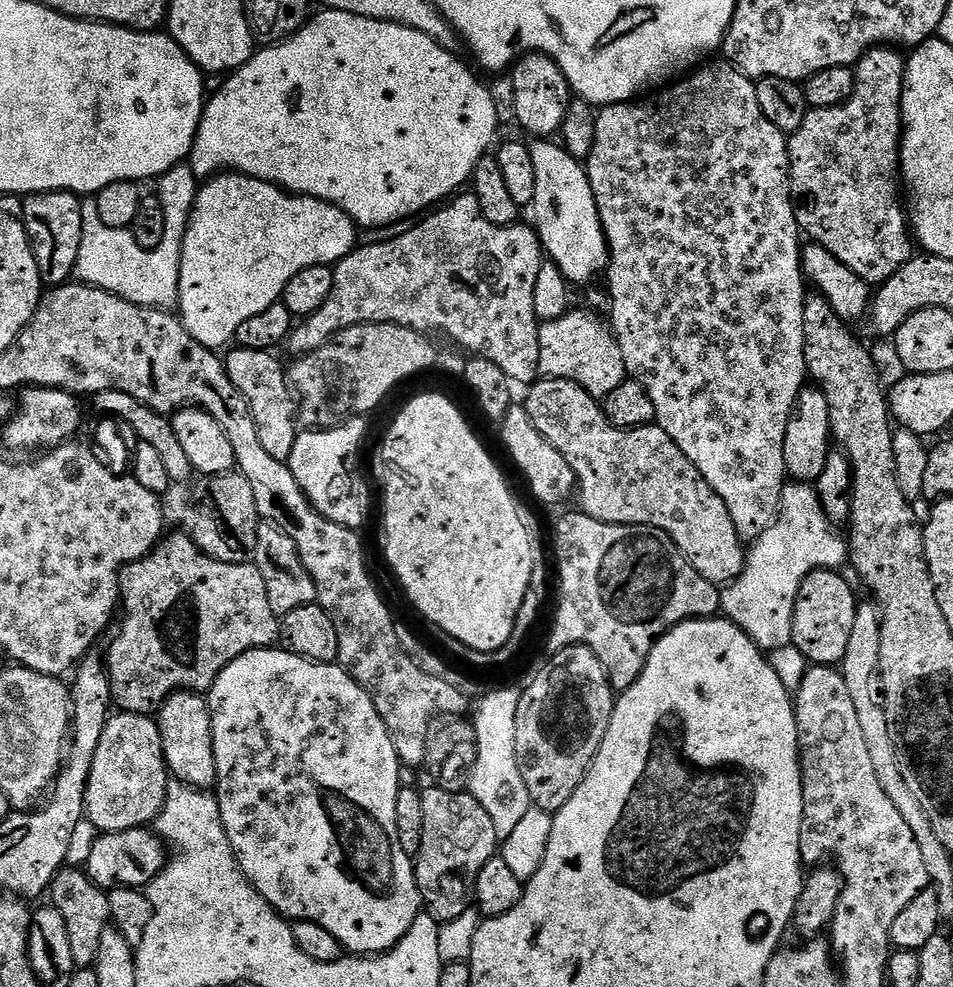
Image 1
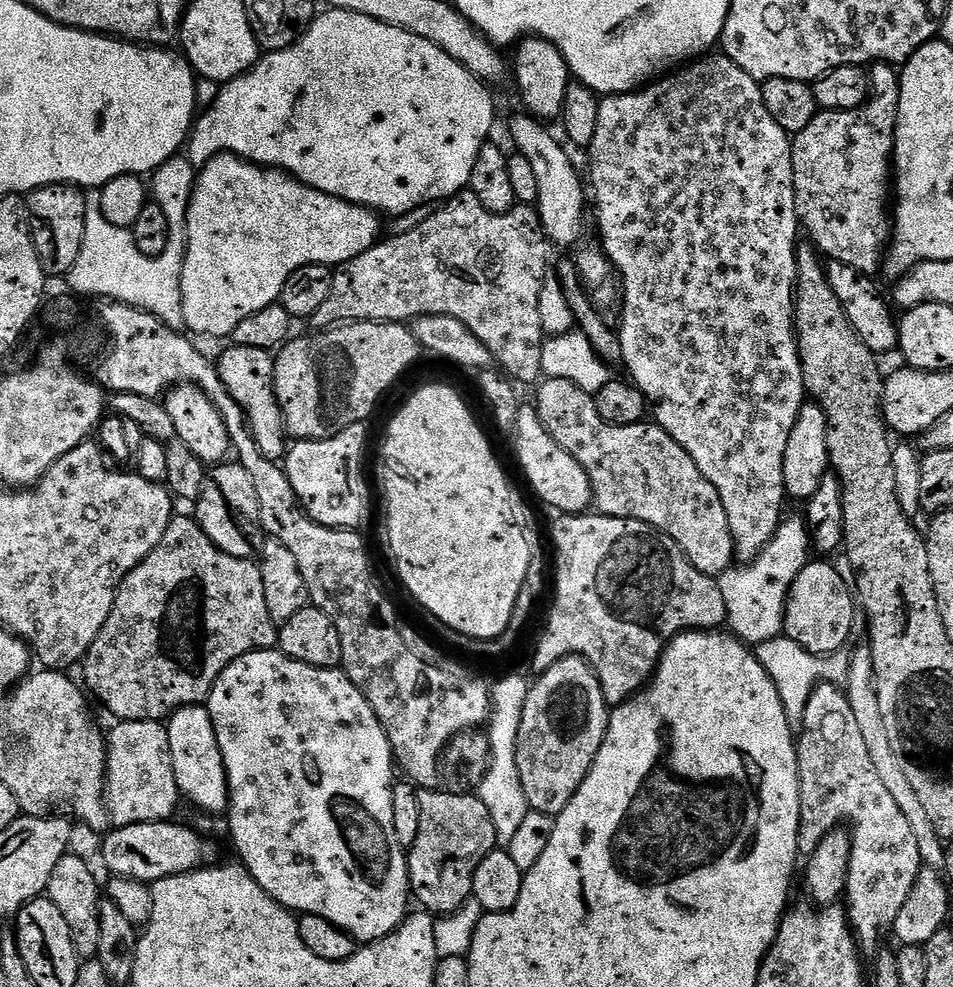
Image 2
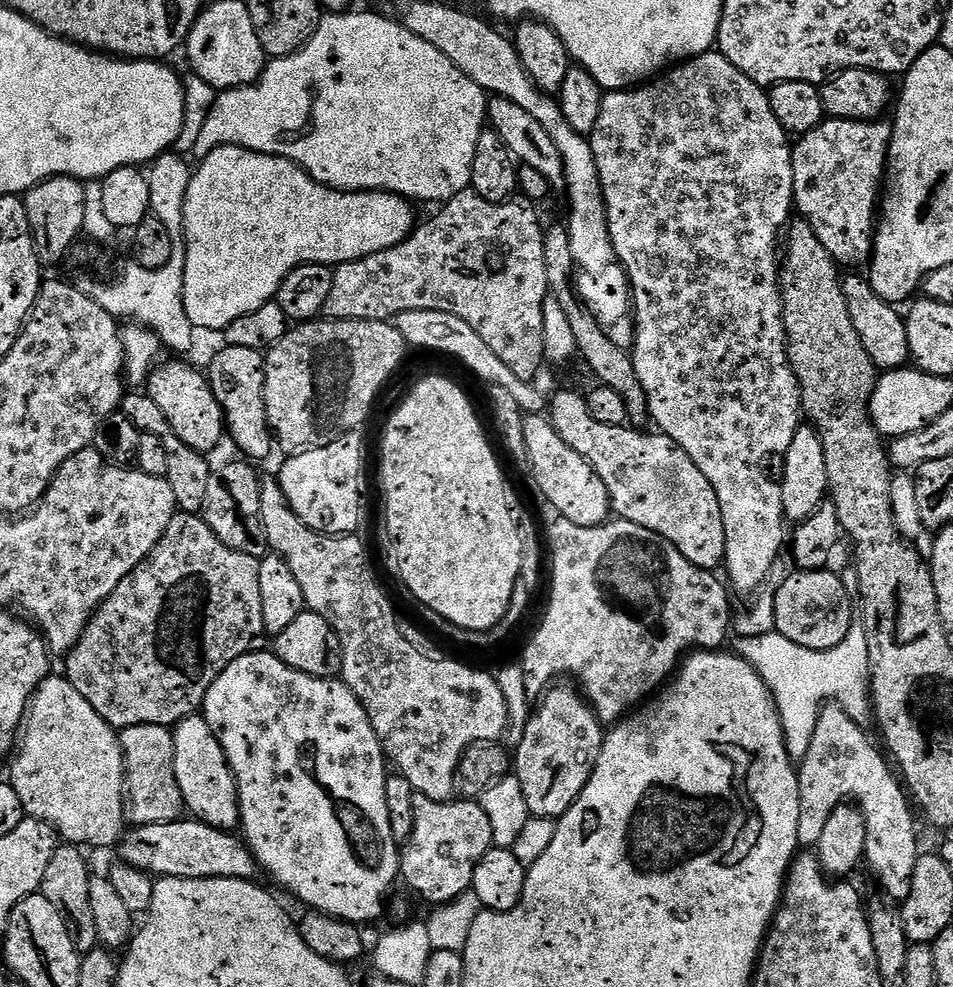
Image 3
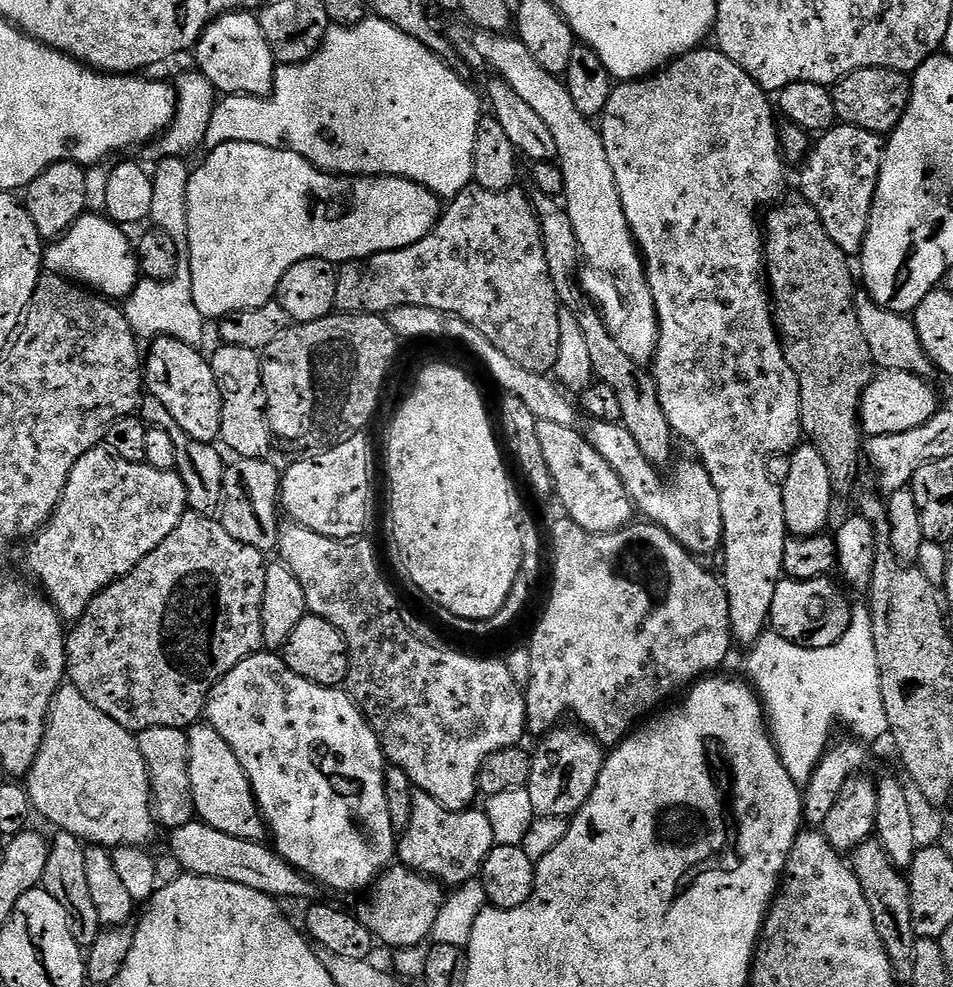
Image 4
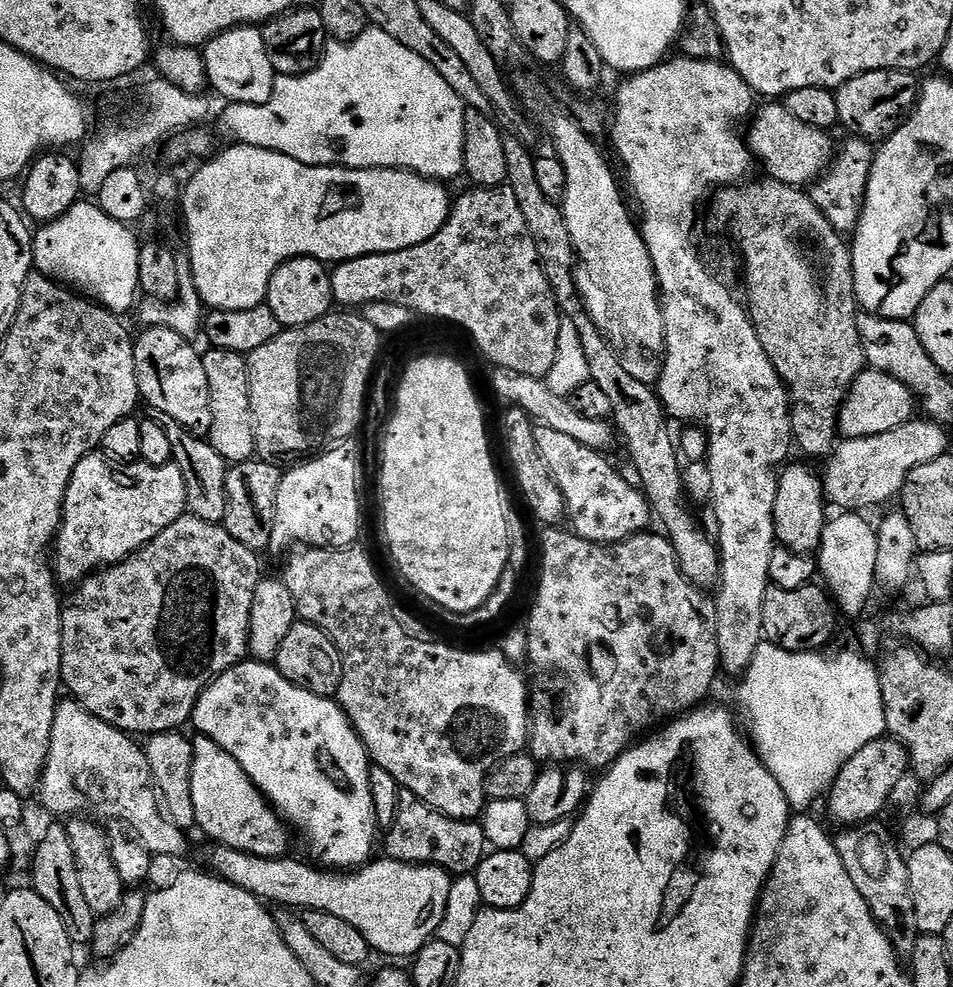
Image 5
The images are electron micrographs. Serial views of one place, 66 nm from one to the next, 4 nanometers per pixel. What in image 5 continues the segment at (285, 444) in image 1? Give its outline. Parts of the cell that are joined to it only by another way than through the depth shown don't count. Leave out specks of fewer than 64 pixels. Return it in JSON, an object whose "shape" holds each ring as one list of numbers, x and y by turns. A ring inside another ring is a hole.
{"shape":[[212,348,203,353,204,365,206,366,206,378,208,379,208,389,212,395,210,407,212,410,212,425,206,437,209,444,214,446,214,450,220,455,229,465,235,466,237,464,247,464,249,460,256,456,256,435,252,429,252,407,250,406,250,382,248,381,248,361,241,353,231,352,230,350,222,350,221,348]]}

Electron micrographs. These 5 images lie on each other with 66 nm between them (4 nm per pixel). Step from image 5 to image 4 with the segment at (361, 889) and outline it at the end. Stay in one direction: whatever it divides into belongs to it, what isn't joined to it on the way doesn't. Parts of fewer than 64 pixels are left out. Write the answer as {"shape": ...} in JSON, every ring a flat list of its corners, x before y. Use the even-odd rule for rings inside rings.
{"shape":[[193,822,171,829,172,856,181,864,189,876,201,876,222,882,236,882,256,890,258,894,272,897,277,902,284,900,304,900,308,896,310,881,283,860,267,843,230,838,220,830,214,830,208,824],[392,866,380,873,371,885,370,893,372,897,368,900,368,905,364,908,362,921,369,932,372,933,373,941,385,944,391,950,401,948,415,948,423,945,432,935,434,921,438,918,438,910,442,906,446,895,445,889,439,883,429,880,426,876,421,876,418,872,412,872,403,866]]}

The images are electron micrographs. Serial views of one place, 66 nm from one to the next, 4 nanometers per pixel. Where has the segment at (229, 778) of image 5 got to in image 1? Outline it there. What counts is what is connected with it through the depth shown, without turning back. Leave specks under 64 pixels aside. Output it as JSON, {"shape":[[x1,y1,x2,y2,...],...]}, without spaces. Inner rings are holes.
{"shape":[[175,692,161,707,158,723,169,773,179,783,208,790,215,785,214,742,207,699,198,692]]}

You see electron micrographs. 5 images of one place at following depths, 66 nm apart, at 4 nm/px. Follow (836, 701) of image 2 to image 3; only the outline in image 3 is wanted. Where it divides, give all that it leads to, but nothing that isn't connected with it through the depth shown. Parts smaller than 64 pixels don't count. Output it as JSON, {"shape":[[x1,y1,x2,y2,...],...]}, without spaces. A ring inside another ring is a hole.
{"shape":[[824,706,820,709,813,737,810,738,809,750,798,764,798,838,801,845,815,846,818,838,822,838,822,829,830,814,836,807,845,802,855,802,866,818,866,848,864,860,876,871,880,884,896,899,902,902,910,894,914,866,918,859,916,852,916,820,912,817,913,805,905,785,898,779,897,773,890,767,885,753,875,748,868,741,865,729,846,714,846,710,837,706]]}

